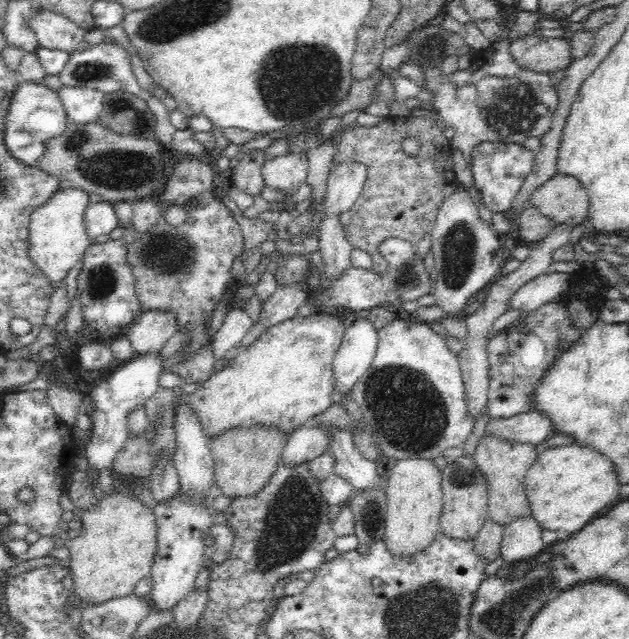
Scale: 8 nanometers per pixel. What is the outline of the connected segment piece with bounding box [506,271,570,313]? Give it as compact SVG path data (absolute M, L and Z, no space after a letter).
M550 271L537 276L530 282L522 284L512 294L506 304L506 310L512 309L524 313L536 310L550 300L558 300L558 296L568 290L568 284L570 284L570 273Z

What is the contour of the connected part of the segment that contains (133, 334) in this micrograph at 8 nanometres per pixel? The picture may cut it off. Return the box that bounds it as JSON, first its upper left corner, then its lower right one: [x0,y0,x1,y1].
[123,308,178,355]

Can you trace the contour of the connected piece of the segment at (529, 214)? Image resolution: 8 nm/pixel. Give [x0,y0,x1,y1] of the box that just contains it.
[518,205,554,245]

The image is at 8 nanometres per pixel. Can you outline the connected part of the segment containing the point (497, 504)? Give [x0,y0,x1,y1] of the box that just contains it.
[472,432,538,526]

